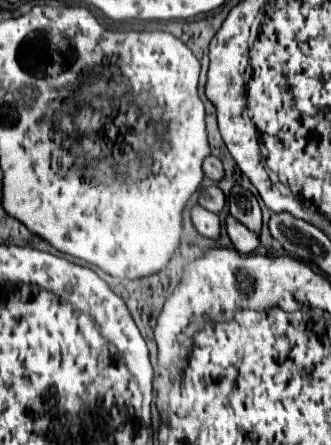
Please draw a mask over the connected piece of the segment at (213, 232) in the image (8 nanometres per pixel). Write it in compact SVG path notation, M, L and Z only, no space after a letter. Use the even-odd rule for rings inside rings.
M195 206L191 210L191 220L193 220L195 228L203 236L213 238L213 240L219 238L219 234L221 234L221 222L219 222L219 216L217 214L213 214L213 212L209 212L209 210L201 208L201 206Z

